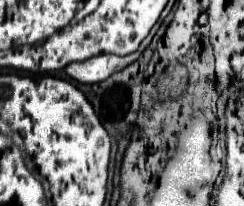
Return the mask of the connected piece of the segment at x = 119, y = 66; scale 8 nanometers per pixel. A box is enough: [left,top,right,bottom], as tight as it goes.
[64,44,146,84]

